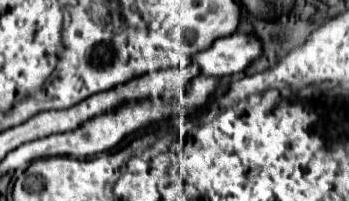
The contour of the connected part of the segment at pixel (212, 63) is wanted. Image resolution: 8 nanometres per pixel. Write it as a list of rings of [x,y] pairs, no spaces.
[[[233,33],[233,35],[227,35],[227,37],[221,37],[217,39],[207,51],[201,51],[197,55],[193,55],[193,61],[201,75],[207,75],[207,77],[225,77],[225,75],[237,75],[241,73],[253,59],[259,57],[259,39],[255,39],[253,35],[245,35],[245,33]]]

